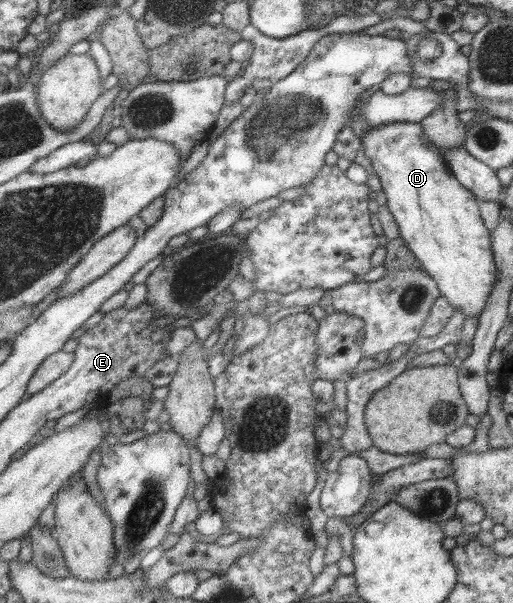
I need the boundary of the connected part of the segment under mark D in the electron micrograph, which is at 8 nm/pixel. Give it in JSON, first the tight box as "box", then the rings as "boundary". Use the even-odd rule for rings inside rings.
{"box":[360,122,497,318],"boundary":[[[389,122],[368,127],[360,143],[382,186],[387,208],[397,223],[400,238],[405,241],[422,269],[435,281],[440,295],[451,307],[461,310],[465,318],[478,317],[497,282],[497,269],[491,254],[490,233],[481,220],[478,201],[473,193],[457,182],[440,150],[423,134],[419,122]]]}

